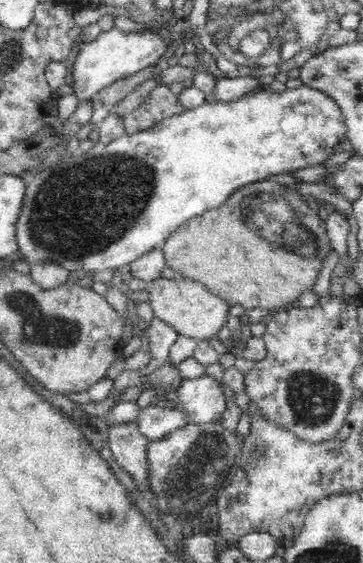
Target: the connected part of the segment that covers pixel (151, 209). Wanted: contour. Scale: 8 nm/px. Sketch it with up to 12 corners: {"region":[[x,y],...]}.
{"region":[[262,86],[40,171],[30,265],[120,266],[326,163],[334,99]]}

